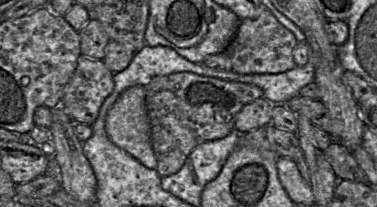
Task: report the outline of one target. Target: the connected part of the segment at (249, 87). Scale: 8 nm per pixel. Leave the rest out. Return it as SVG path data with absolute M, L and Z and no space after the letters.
M192 72L156 76L144 87L152 147L157 159L156 170L161 178L178 172L198 145L230 134L235 128L236 117L241 109L264 96L263 90L256 85L206 77Z

